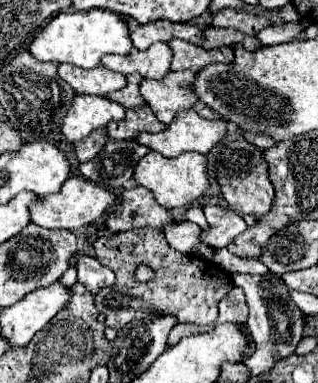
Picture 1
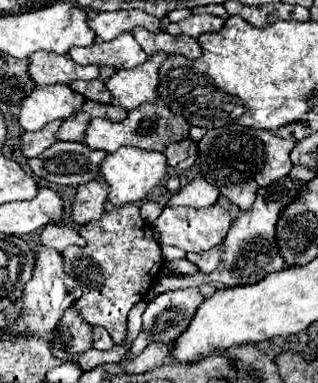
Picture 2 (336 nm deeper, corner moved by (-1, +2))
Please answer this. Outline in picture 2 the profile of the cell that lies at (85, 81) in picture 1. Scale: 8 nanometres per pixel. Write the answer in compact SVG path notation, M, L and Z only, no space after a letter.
M35 52L31 60L31 78L37 86L49 84L71 84L73 80L95 80L99 76L97 66L73 64L69 56L59 56L51 52Z

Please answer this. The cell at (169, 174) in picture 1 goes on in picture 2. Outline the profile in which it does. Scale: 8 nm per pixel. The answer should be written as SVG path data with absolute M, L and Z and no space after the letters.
M123 146L113 154L107 154L107 160L101 164L101 176L111 186L109 202L115 206L135 204L143 202L149 192L153 192L161 180L167 176L167 158L163 152L151 152L151 150L139 150L131 146Z

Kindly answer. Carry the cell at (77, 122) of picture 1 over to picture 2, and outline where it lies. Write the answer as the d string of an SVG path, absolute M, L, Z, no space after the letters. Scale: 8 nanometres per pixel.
M65 84L35 88L19 108L19 124L25 130L41 130L53 120L67 120L81 110L85 96Z

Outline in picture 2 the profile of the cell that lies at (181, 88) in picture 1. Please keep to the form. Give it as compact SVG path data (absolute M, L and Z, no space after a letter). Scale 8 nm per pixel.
M159 52L133 70L117 70L117 74L107 80L107 90L125 108L133 110L145 102L155 102L159 98L159 64L167 60L165 52Z

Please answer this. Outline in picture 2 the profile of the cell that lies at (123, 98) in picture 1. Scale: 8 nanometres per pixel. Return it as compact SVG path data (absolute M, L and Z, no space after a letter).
M103 66L101 68L101 74L97 80L91 80L91 82L83 82L83 80L75 80L71 82L69 86L83 94L87 100L95 100L95 102L101 102L101 104L111 104L113 102L113 96L111 92L105 88L105 82L109 80L109 76L113 76L117 70L111 68L111 66Z

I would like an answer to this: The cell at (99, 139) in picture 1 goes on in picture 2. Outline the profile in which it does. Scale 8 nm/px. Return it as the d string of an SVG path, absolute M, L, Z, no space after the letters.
M51 122L51 124L47 124L47 128L43 128L39 132L23 132L23 136L21 136L23 154L27 158L35 158L43 150L47 150L51 144L55 144L59 126L61 126L61 122Z

